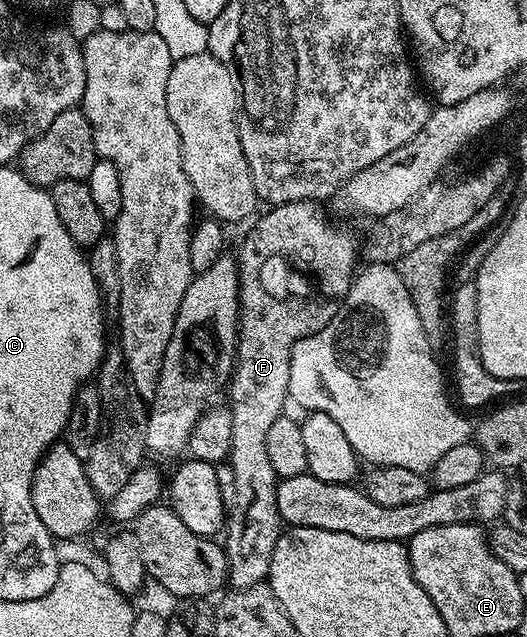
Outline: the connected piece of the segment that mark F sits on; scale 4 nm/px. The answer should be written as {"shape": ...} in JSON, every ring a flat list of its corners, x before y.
{"shape":[[299,200,289,204,277,204,267,209,268,213,255,217,252,229,244,236,244,241,240,244,240,252,235,253,236,266,240,269,240,332,236,336,236,367,232,369,230,377,230,387,227,389,226,396,229,396,230,407,232,409,232,421,234,426,230,433,230,454,227,463,234,470,235,479,235,501,226,516,226,533,228,537,222,540,223,550,227,556,227,583,233,589,249,588,255,584,263,584,268,579,270,570,270,558,274,554,274,546,278,546,278,538,282,531,282,521,278,514,278,502,276,501,276,486,278,477,274,470,274,465,270,463,270,458,266,455,266,433,270,431,270,426,280,416,285,415,286,408,284,403,289,403,288,387,290,386,290,358,297,342,322,330,328,325,328,316,320,316,320,292,324,296,336,296,342,298,347,295,348,287,351,284,356,268,356,256,358,260,358,240,356,236,344,224,335,224,326,213,323,212,321,205,315,200]]}

